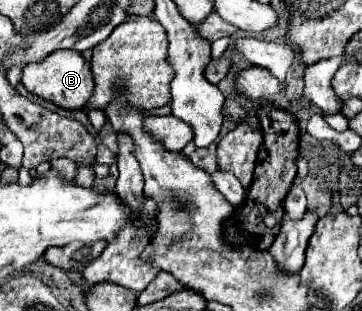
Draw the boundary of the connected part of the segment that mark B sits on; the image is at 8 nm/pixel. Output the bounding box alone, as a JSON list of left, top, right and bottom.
[22,51,94,111]

